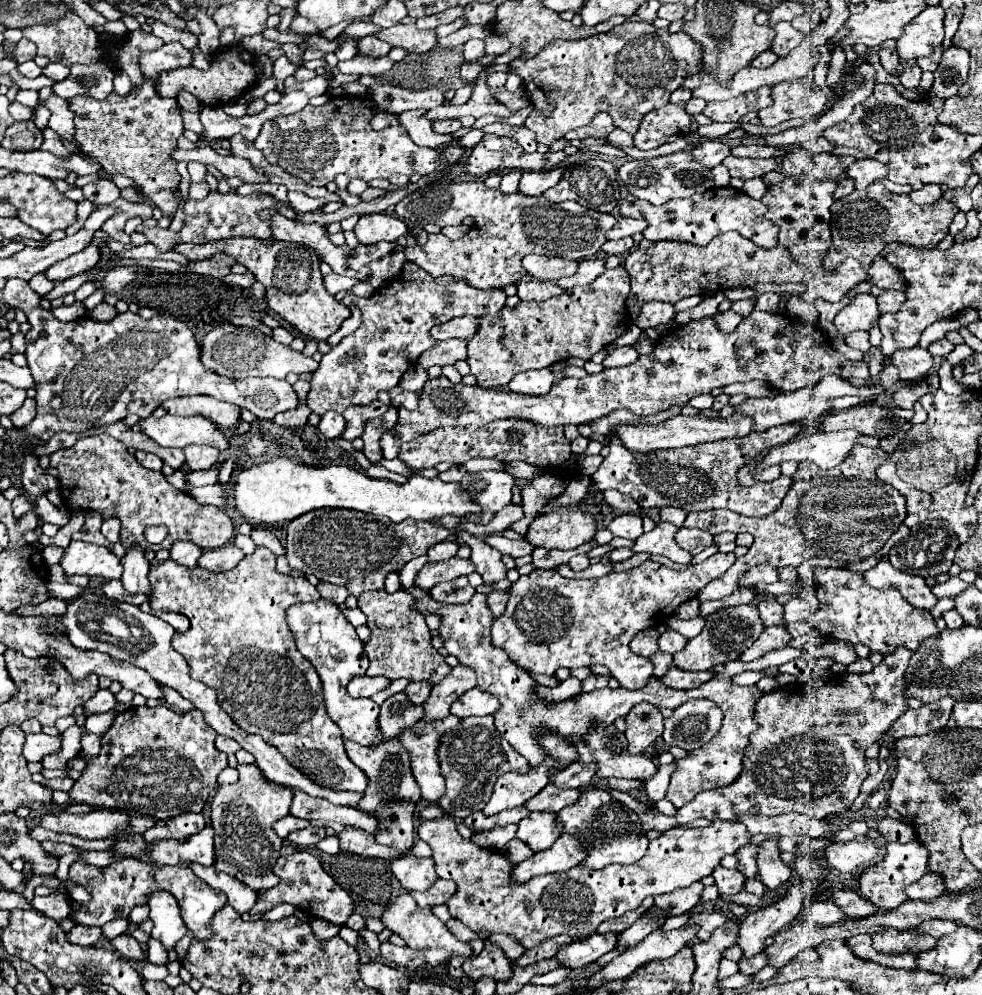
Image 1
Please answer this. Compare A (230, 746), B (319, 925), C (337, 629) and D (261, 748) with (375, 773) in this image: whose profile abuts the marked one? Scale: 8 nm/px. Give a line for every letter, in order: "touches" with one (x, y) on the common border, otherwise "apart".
A: apart
B: apart
C: touches (362, 744)
D: touches (360, 800)

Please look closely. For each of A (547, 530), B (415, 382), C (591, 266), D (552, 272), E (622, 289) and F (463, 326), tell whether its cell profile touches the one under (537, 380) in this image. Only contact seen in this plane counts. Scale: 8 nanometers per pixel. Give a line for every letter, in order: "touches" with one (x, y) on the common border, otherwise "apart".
A: apart
B: apart
C: apart
D: apart
E: touches (525, 371)
F: apart

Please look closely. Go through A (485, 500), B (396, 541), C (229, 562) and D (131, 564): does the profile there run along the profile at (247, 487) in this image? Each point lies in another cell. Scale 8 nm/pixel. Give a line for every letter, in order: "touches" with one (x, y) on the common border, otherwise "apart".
A: touches (471, 500)
B: touches (359, 511)
C: apart
D: apart

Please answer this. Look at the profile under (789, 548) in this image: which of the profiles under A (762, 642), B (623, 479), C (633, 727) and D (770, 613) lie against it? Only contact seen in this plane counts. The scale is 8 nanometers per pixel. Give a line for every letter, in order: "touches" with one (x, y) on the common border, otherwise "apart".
A: apart
B: touches (746, 515)
C: apart
D: apart

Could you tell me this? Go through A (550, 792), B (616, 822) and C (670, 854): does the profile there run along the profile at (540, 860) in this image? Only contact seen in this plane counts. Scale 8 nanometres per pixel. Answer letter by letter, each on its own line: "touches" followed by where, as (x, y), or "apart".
A: apart
B: touches (579, 842)
C: touches (537, 875)

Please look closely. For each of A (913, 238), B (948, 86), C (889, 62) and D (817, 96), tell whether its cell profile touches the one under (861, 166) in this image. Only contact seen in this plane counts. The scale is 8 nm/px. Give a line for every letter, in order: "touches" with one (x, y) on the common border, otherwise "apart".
A: touches (868, 184)
B: apart
C: apart
D: apart

